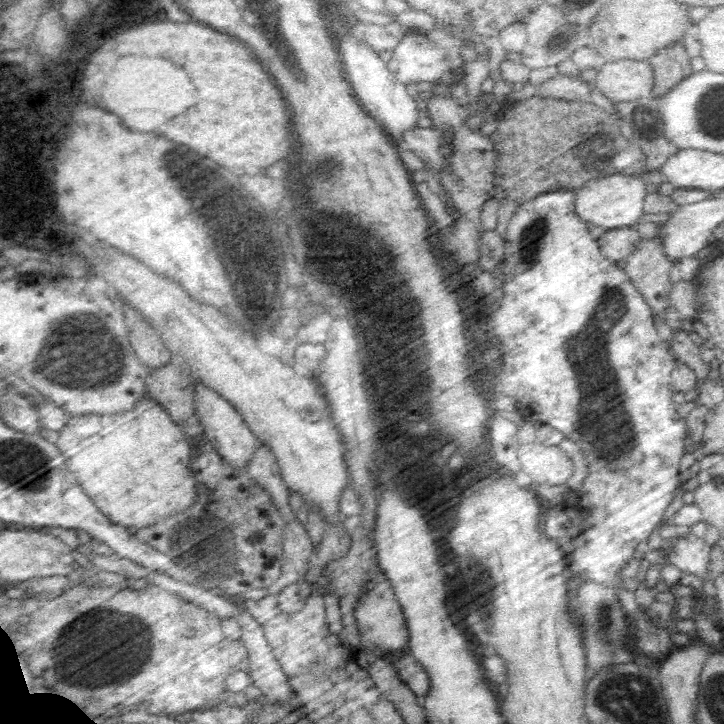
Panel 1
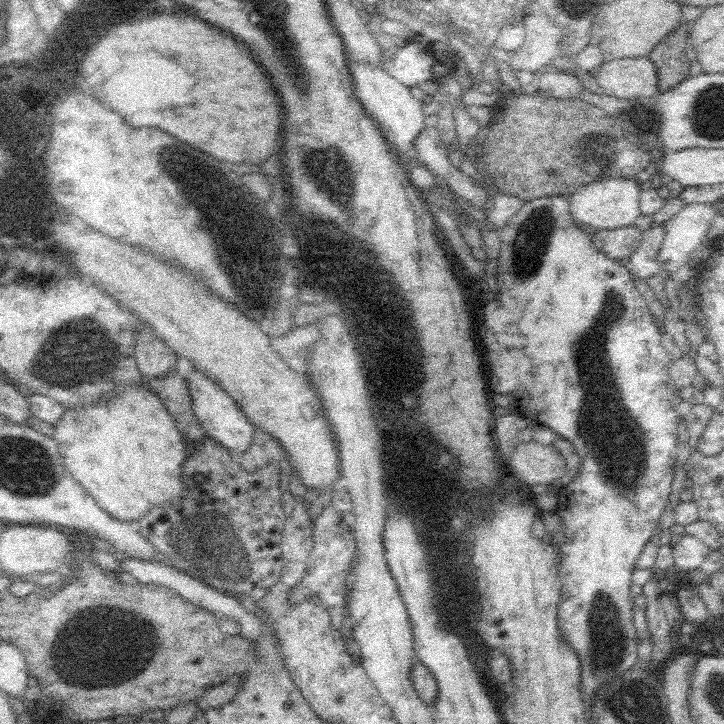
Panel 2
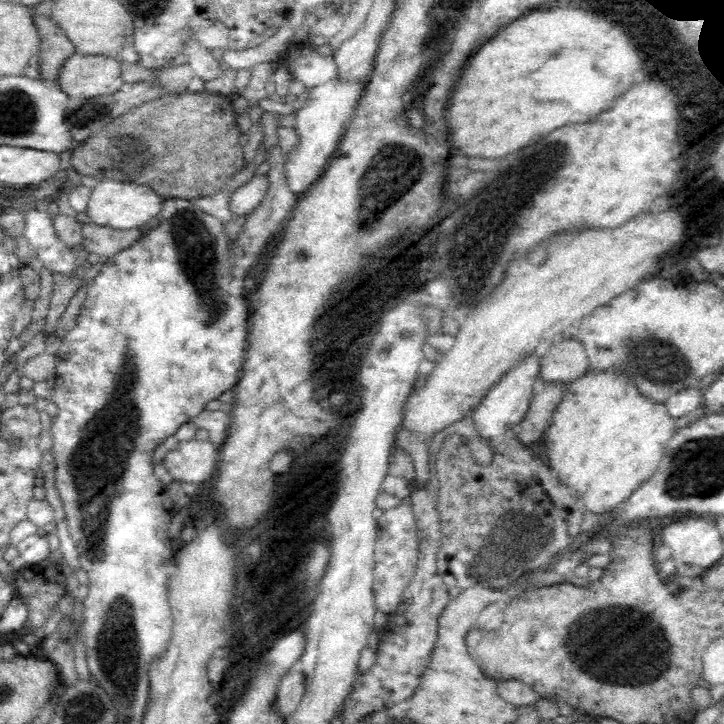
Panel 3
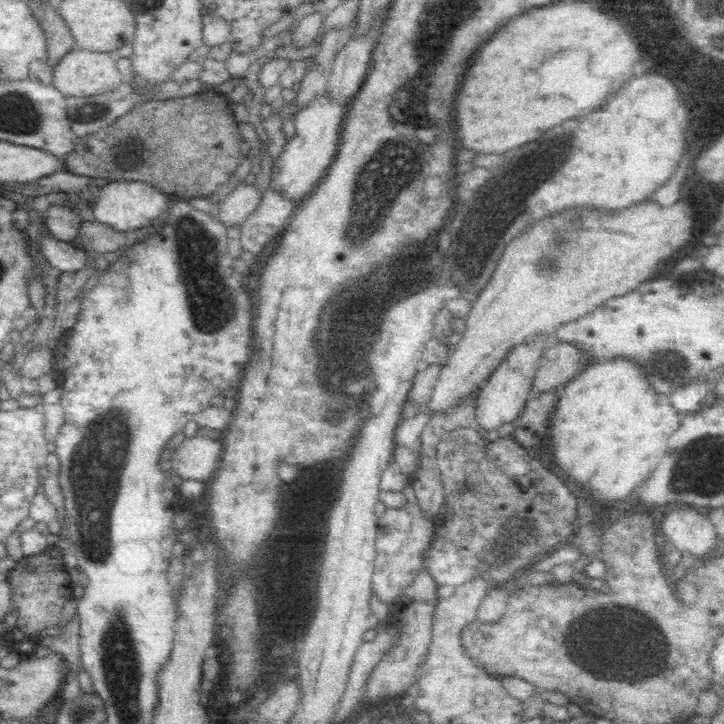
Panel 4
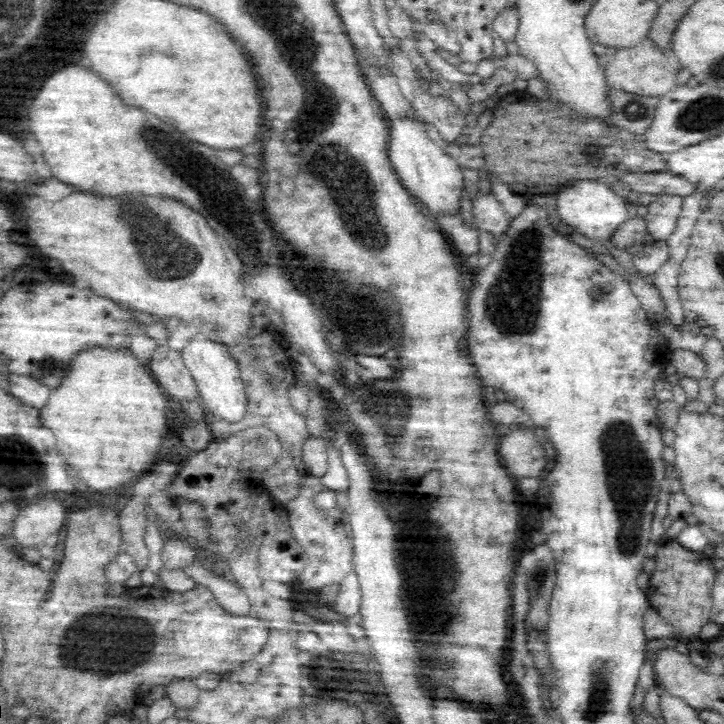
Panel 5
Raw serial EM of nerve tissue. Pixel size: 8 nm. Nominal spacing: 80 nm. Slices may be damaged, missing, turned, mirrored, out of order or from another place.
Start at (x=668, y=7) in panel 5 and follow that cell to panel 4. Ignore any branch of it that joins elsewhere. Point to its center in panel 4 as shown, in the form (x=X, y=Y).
(x=59, y=40)

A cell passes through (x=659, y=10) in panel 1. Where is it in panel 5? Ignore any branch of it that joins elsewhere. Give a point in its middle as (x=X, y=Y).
(x=619, y=19)

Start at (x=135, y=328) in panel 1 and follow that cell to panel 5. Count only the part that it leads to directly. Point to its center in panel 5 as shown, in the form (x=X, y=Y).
(x=168, y=369)

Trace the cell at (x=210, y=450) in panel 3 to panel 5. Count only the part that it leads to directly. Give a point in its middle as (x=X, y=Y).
(x=524, y=456)

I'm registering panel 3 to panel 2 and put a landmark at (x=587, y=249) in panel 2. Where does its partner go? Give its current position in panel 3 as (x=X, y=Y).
(x=136, y=249)

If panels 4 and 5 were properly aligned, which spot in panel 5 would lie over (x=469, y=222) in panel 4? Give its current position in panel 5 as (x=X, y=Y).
(x=254, y=222)

